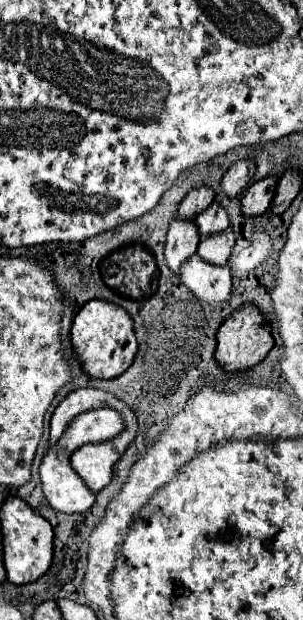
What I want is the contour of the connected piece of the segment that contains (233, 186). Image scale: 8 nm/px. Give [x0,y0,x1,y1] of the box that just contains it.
[222,158,256,198]

